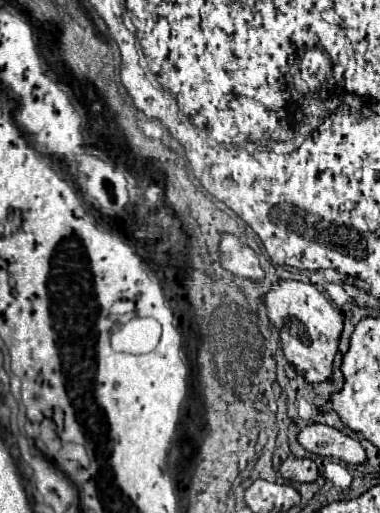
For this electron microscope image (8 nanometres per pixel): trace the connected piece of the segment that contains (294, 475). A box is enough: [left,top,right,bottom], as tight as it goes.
[279,457,319,483]

